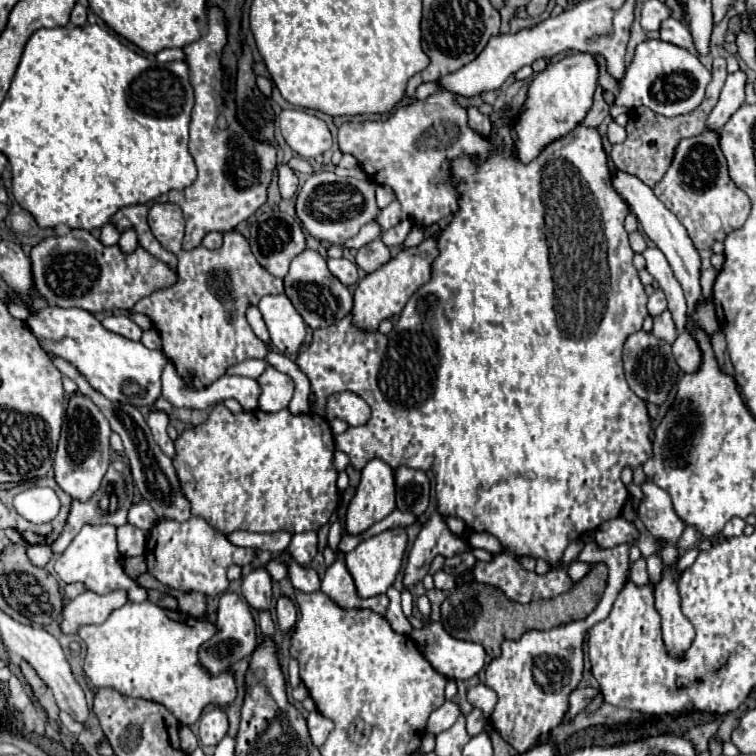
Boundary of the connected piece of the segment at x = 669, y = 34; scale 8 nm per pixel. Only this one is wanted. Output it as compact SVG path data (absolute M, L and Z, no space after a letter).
M665 19L661 23L661 39L667 41L667 43L673 43L673 45L679 45L687 51L693 51L693 39L691 39L691 33L687 29L687 25L683 25L681 21L677 19Z

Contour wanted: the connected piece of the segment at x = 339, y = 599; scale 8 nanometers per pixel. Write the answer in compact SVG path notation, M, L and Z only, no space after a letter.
M337 559L333 565L327 567L325 577L321 579L321 591L343 609L371 609L379 615L385 615L389 607L387 595L377 595L371 599L361 599L357 595L353 579L345 569L343 559Z

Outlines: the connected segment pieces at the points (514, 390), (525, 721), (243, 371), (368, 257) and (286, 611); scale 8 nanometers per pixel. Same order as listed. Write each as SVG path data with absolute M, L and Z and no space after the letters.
M499 119L493 123L491 133L487 139L493 145L493 151L479 163L477 157L461 155L451 159L449 171L453 179L453 187L459 195L459 209L453 215L451 223L439 233L437 247L439 255L431 265L431 281L421 285L407 305L403 307L393 331L389 335L383 333L369 333L361 331L351 323L351 317L341 319L337 325L321 327L313 331L313 341L307 351L303 351L297 357L299 369L309 377L311 391L317 397L315 413L325 417L325 401L331 393L341 391L353 391L359 397L367 401L371 407L371 419L361 427L349 427L343 435L335 437L335 445L339 451L347 453L351 459L351 465L355 469L363 469L371 459L383 459L391 467L411 467L411 469L433 469L437 477L437 503L439 511L443 515L461 517L469 529L477 533L491 533L501 543L505 553L493 555L493 563L479 563L473 569L475 581L489 583L517 603L529 603L539 599L551 599L561 593L567 593L573 585L565 569L553 569L551 573L539 577L537 573L523 571L521 565L515 561L519 555L531 555L535 559L545 559L551 565L557 565L563 557L565 547L571 543L571 539L579 539L587 535L589 531L597 531L597 527L613 517L621 515L621 509L629 497L623 481L621 471L625 465L631 469L643 465L651 455L651 421L645 407L645 401L641 401L627 385L625 373L623 373L623 343L631 333L641 331L643 319L647 317L647 295L643 291L643 285L639 281L637 269L633 267L633 249L627 241L625 231L625 217L629 213L629 205L623 201L623 197L613 189L611 185L611 169L607 161L607 153L601 143L601 135L597 127L585 127L579 123L573 131L569 131L565 137L549 143L543 147L543 151L529 163L521 163L517 157L517 149L511 137L511 121Z
M637 541L623 543L613 549L599 549L595 543L585 543L578 560L588 564L603 561L609 567L607 589L597 609L581 621L571 621L547 631L527 631L523 637L515 641L505 639L501 645L503 649L501 657L493 659L485 669L485 685L491 687L499 697L497 707L491 715L491 725L501 733L501 737L517 753L525 753L527 749L531 749L541 737L545 737L551 729L555 729L565 717L569 709L569 695L571 691L577 689L583 677L583 643L585 643L587 631L609 615L615 597L623 589L627 581L627 571L629 571L631 545L637 545Z
M249 359L249 361L241 361L237 365L231 365L227 369L227 375L241 375L241 377L251 377L257 379L267 367L267 361L261 359Z
M375 239L371 243L367 243L365 247L361 247L357 251L357 265L365 271L365 273L373 273L375 269L379 269L383 263L387 263L391 259L387 245L381 239Z
M281 597L279 603L277 603L277 623L279 623L281 631L283 633L293 633L295 621L297 621L295 605L287 597Z

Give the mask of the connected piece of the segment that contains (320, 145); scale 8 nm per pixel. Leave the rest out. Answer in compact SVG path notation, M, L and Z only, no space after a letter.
M303 109L281 111L279 127L287 145L305 159L315 159L331 147L331 133L325 121Z

